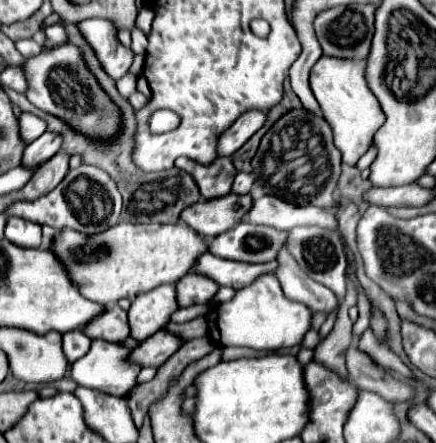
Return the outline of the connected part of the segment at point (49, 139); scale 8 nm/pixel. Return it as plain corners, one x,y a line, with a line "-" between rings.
44,132
40,138
30,142
24,150
22,164
24,166
40,166
44,160
52,158
62,146
62,134
60,132

